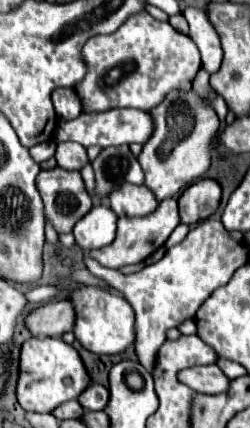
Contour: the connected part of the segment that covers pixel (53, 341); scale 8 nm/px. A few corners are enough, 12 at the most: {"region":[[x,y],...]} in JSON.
{"region":[[30,338],[20,352],[18,402],[52,412],[90,386],[62,338]]}

